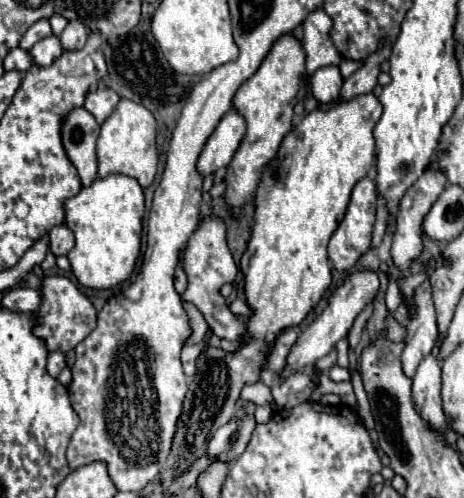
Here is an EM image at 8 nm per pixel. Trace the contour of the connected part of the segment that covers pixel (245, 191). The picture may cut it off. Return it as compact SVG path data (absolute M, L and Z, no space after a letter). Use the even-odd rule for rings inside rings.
M285 33L275 41L271 47L271 53L263 59L263 65L257 69L255 77L249 77L241 87L239 93L235 93L233 107L245 117L247 121L247 133L229 163L229 171L225 175L227 191L225 199L235 211L247 211L253 213L253 207L247 203L253 199L255 185L259 183L261 171L271 161L281 145L281 139L291 131L291 119L293 119L293 107L297 103L299 85L305 77L305 51L301 41L293 33ZM247 205L247 207L245 207ZM245 207L245 209L241 209Z

